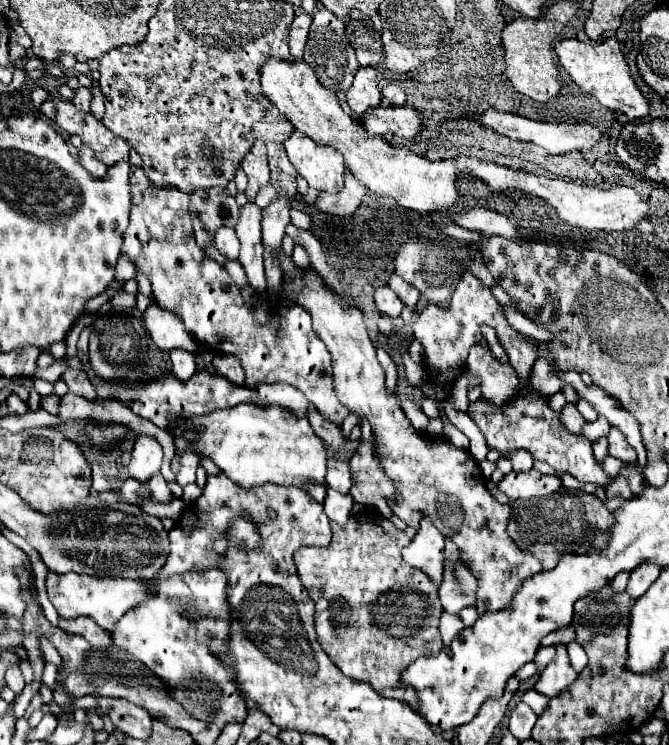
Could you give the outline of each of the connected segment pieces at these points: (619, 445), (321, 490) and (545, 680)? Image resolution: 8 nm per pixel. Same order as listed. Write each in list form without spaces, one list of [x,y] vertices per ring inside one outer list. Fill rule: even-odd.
[[[610,427],[610,433],[608,433],[608,441],[610,441],[610,455],[612,457],[618,457],[620,461],[624,463],[630,463],[630,461],[636,461],[636,451],[628,445],[624,433],[618,429],[618,427]]]
[[[308,483],[306,485],[306,493],[310,495],[310,497],[314,497],[318,503],[324,503],[324,499],[326,499],[326,485],[320,485],[320,483]]]
[[[560,643],[556,647],[556,657],[540,673],[540,679],[536,681],[534,689],[552,699],[558,693],[562,693],[568,685],[572,685],[572,681],[576,677],[578,677],[578,673],[570,665],[570,659],[568,659],[568,653],[566,653],[566,645]]]

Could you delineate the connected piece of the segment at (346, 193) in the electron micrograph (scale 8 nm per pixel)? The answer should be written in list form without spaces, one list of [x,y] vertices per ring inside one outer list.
[[[346,173],[344,189],[336,195],[320,193],[318,199],[314,201],[314,205],[316,205],[316,209],[320,209],[324,213],[346,217],[346,215],[352,215],[358,209],[364,195],[366,195],[364,185],[360,185],[360,181],[354,181],[352,173]]]

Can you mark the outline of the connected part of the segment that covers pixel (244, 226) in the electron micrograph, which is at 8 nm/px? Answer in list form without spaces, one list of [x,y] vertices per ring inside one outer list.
[[[246,205],[240,211],[240,219],[236,223],[236,235],[240,239],[240,265],[246,271],[248,283],[256,293],[266,291],[266,275],[264,275],[264,257],[262,257],[262,209],[258,205]]]

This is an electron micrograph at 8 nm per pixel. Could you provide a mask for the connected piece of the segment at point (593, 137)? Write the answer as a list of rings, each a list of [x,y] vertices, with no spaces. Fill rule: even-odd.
[[[488,109],[482,115],[476,115],[476,121],[492,127],[494,131],[498,131],[510,139],[530,141],[534,145],[540,145],[550,155],[562,155],[568,151],[588,151],[594,147],[594,143],[598,143],[602,139],[602,131],[598,127],[588,125],[588,123],[582,123],[582,125],[576,125],[576,123],[542,123],[542,121],[532,121],[532,119],[526,119],[520,115],[512,115],[512,113],[500,113],[494,109]],[[504,127],[510,127],[510,129],[504,129]]]

